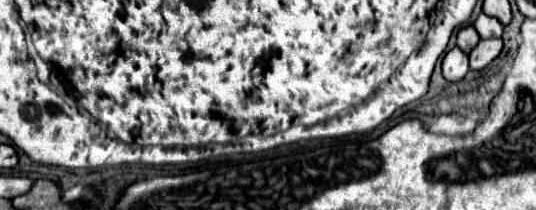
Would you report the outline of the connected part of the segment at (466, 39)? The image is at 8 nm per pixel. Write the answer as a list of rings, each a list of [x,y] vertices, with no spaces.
[[[471,24],[463,26],[463,28],[459,30],[459,34],[457,34],[457,46],[459,46],[465,54],[469,54],[469,52],[477,46],[479,40],[481,40],[481,38],[479,38],[477,30],[475,30]]]

